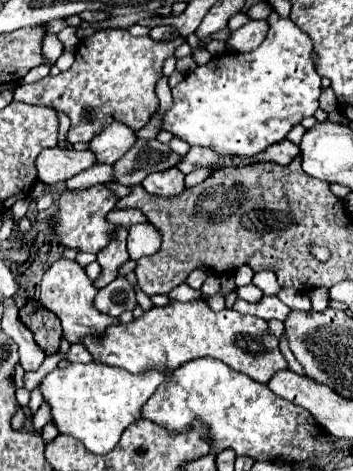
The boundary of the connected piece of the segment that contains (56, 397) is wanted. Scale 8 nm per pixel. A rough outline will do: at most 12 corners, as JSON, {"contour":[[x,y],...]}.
{"contour":[[68,364],[38,388],[60,434],[108,454],[170,374]]}

